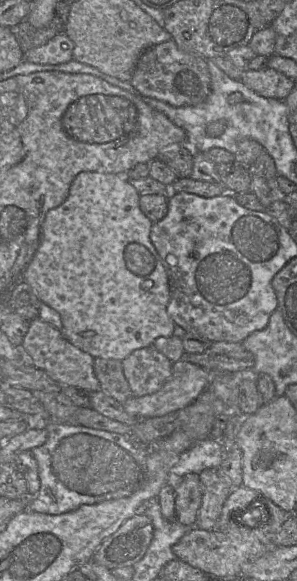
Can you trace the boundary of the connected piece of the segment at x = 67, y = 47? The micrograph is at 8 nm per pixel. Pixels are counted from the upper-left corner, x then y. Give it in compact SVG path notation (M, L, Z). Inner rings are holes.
M65 32L59 33L46 44L24 53L24 61L36 64L63 64L73 59L74 43Z

